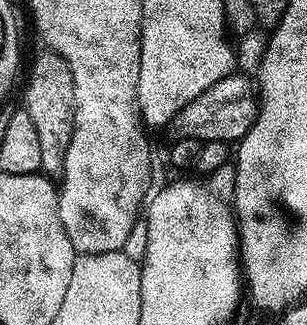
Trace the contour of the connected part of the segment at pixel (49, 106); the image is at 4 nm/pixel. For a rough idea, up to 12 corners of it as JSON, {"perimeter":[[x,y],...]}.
{"perimeter":[[44,50],[22,106],[47,173],[62,172],[75,128],[69,65]]}

